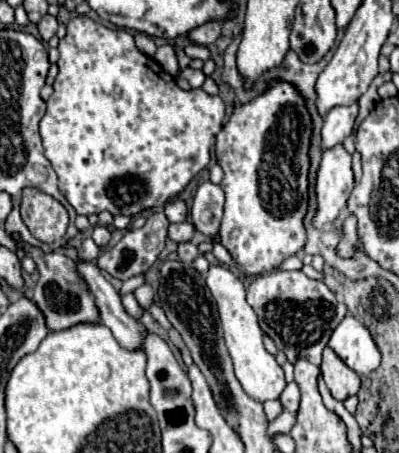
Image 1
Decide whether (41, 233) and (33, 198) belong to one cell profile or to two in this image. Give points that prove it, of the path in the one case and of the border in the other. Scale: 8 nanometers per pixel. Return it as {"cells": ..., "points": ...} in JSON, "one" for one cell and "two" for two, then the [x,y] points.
{"cells":"one","points":[[36,216]]}

